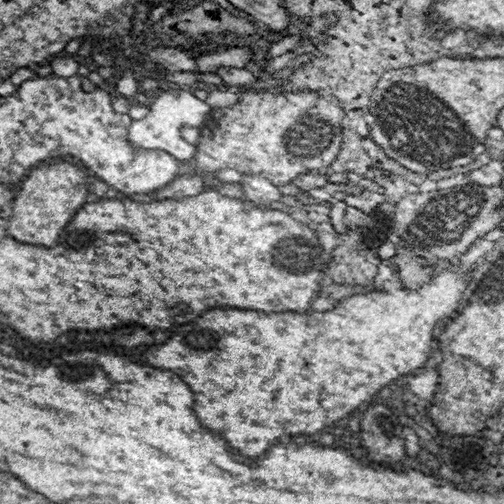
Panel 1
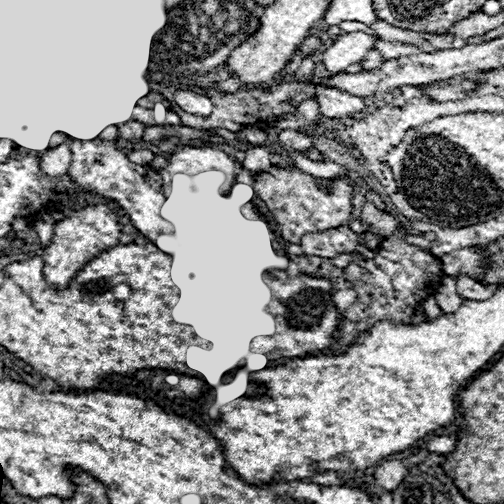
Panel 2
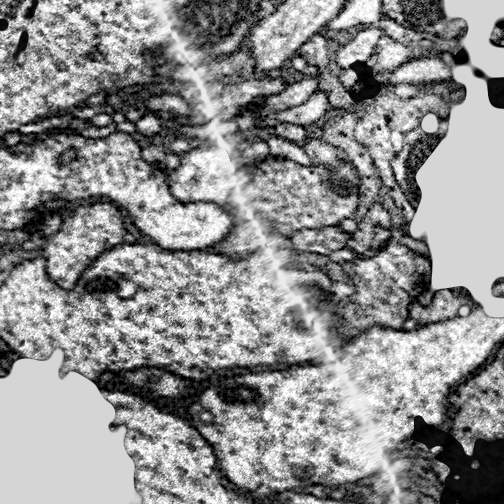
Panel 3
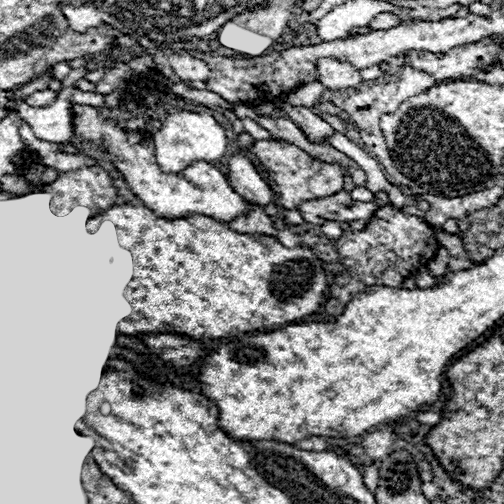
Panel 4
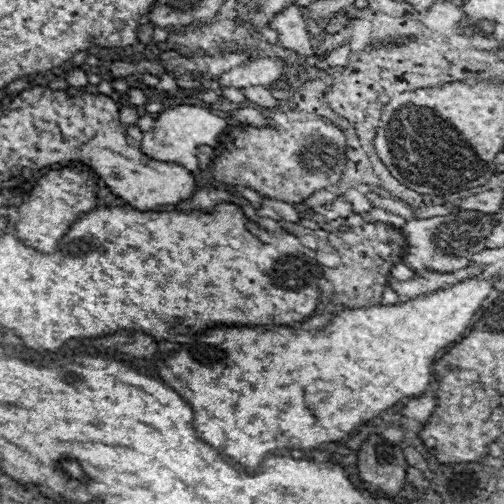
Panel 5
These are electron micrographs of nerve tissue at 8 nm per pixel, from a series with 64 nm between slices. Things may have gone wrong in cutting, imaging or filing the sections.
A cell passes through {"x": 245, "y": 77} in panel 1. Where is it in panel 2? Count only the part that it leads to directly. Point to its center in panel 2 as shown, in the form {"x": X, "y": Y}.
{"x": 299, "y": 143}

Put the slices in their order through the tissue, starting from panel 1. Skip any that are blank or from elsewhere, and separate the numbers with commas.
1, 5, 3, 2, 4

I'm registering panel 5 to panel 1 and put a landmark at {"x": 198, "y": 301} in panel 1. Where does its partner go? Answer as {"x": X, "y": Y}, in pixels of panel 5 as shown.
{"x": 200, "y": 314}

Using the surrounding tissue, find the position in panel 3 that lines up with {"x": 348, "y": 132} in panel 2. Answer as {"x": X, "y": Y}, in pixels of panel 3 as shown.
{"x": 352, "y": 130}

